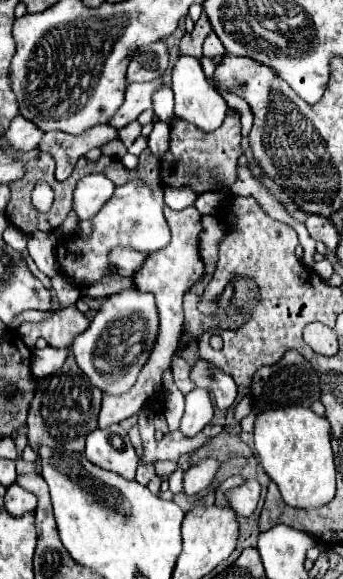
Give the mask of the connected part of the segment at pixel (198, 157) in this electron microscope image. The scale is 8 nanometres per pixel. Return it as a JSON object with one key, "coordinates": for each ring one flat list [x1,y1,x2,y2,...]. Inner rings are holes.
{"coordinates":[[228,108,224,124,214,132,202,132,194,124,174,118,170,124,170,148,160,160,160,180,164,186,180,188,188,186,196,194,208,192,216,186,216,176,222,186,232,186,238,176,238,158,242,154,240,146,240,114]]}

